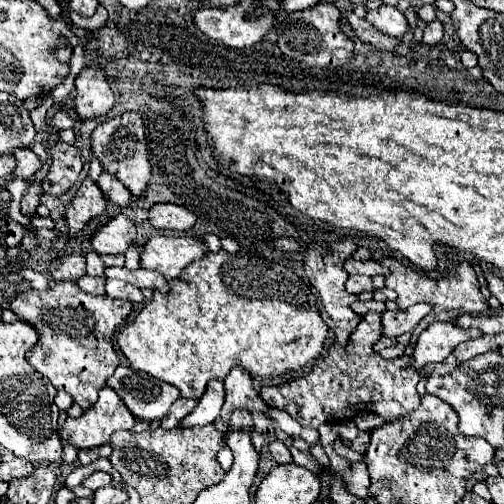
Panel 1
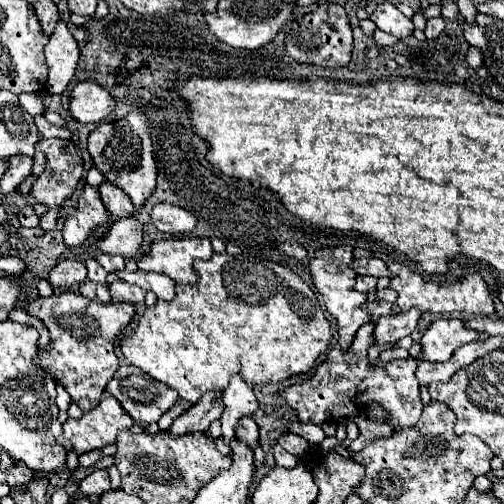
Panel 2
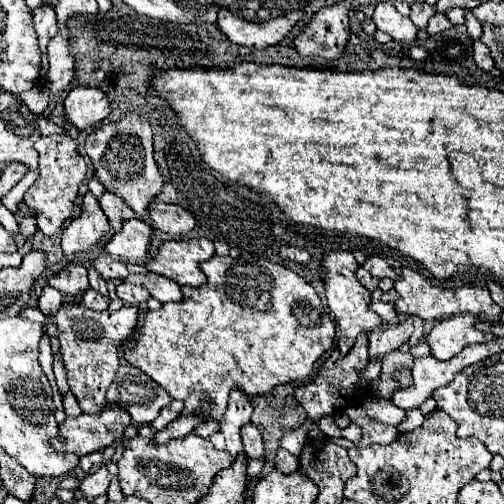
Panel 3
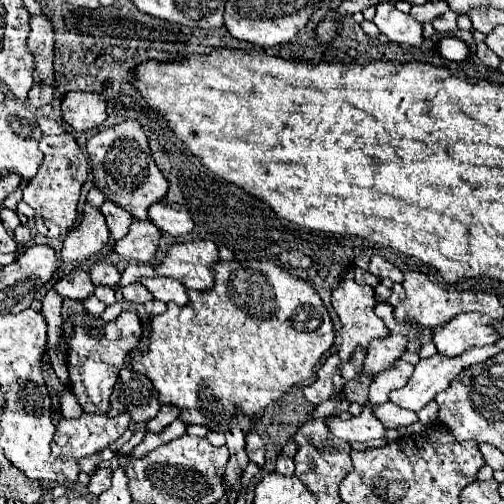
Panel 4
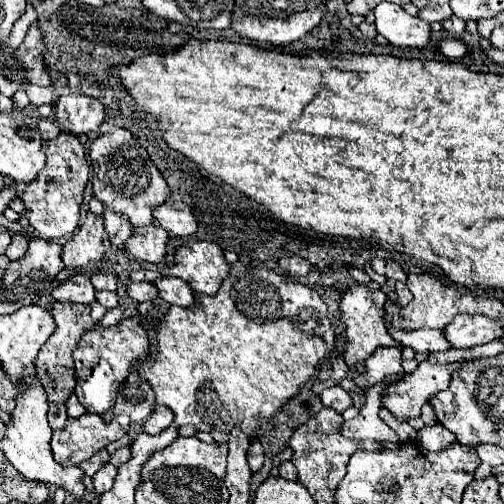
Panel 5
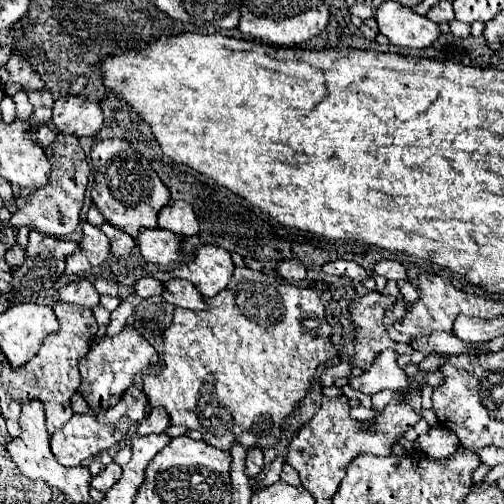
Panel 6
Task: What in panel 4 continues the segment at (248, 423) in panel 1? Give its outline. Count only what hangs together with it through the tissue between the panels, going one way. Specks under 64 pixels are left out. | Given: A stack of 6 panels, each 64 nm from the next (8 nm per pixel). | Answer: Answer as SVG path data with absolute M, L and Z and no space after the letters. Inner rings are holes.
M250 430L246 436L246 452L252 462L256 462L258 466L264 466L264 442L254 430Z

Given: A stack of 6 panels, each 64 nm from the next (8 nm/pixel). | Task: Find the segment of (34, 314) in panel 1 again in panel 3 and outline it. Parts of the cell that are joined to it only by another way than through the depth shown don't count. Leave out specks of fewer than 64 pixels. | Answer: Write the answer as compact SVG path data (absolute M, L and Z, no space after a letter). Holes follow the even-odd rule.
M64 302L58 312L52 316L58 328L60 340L60 356L66 368L66 378L70 384L70 392L76 396L78 406L86 414L96 414L106 404L106 390L112 384L118 366L120 366L120 344L130 338L136 328L138 308L122 306L116 312L96 312L90 308L82 308L80 302Z

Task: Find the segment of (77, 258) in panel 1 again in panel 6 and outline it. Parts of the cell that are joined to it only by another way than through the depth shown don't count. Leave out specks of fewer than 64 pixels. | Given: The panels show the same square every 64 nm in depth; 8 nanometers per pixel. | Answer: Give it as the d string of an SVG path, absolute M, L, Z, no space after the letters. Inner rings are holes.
M78 278L78 282L70 282L68 286L58 290L58 298L62 302L76 302L84 308L94 308L100 304L100 294L88 278Z

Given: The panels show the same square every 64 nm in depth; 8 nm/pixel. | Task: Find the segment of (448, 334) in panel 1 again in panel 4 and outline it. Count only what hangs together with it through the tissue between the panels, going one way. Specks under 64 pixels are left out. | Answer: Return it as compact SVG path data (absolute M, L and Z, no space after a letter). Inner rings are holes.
M470 312L454 316L448 324L434 332L434 346L442 356L458 356L466 348L486 346L498 340L494 324L488 316Z

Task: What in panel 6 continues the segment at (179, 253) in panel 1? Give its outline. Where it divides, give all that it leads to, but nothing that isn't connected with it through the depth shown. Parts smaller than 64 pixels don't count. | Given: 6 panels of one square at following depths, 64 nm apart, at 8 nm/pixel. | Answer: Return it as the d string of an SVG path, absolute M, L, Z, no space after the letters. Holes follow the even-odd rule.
M198 246L194 258L172 270L172 276L192 282L204 296L216 296L226 288L234 272L230 252L218 246Z

